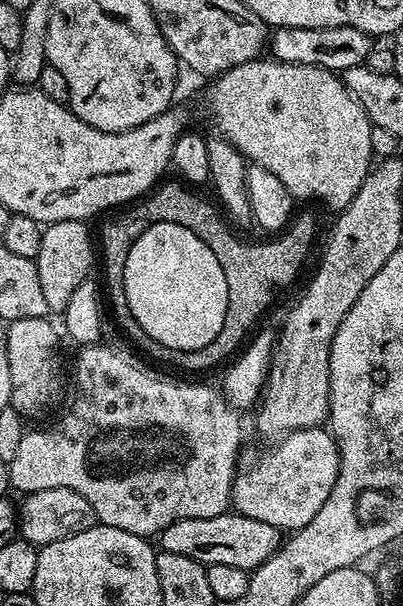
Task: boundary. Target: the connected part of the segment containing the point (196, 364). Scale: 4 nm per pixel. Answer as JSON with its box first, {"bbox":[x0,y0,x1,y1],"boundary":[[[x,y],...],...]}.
{"bbox":[112,181,314,370],"boundary":[[[181,181],[165,182],[155,186],[137,203],[137,206],[139,205],[136,210],[137,217],[144,219],[147,224],[152,222],[180,224],[196,232],[196,236],[200,236],[200,240],[204,240],[204,244],[212,248],[212,253],[220,260],[220,268],[224,268],[224,276],[228,280],[228,308],[224,328],[220,328],[216,340],[212,340],[212,344],[204,344],[204,348],[169,350],[164,348],[164,344],[143,336],[140,324],[136,324],[130,310],[117,310],[112,314],[112,318],[118,322],[119,328],[128,337],[140,339],[138,346],[147,354],[145,357],[151,363],[167,362],[168,365],[179,366],[182,370],[210,370],[213,366],[221,367],[251,337],[255,329],[253,326],[261,320],[262,313],[277,300],[278,293],[288,289],[297,280],[298,273],[301,272],[302,265],[310,254],[310,245],[314,242],[314,218],[310,214],[299,213],[287,229],[271,237],[274,238],[271,242],[245,242],[234,235],[235,227],[227,221],[223,211],[214,202],[212,204],[208,199],[185,190],[190,188]]]}

